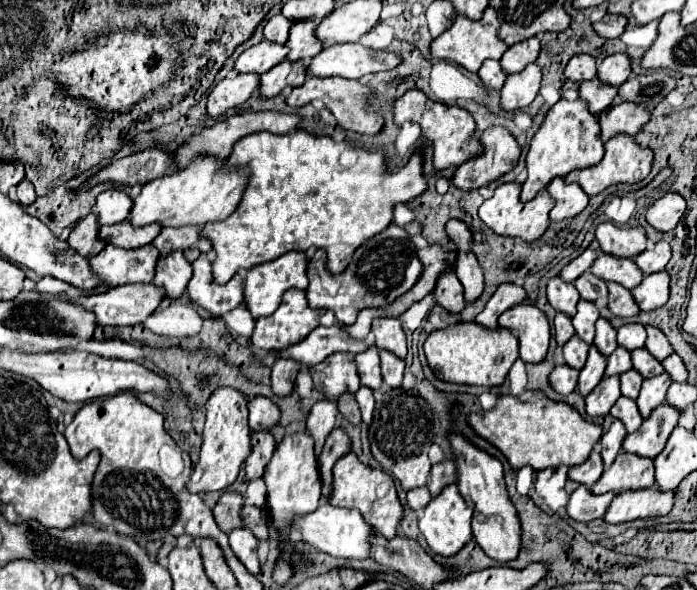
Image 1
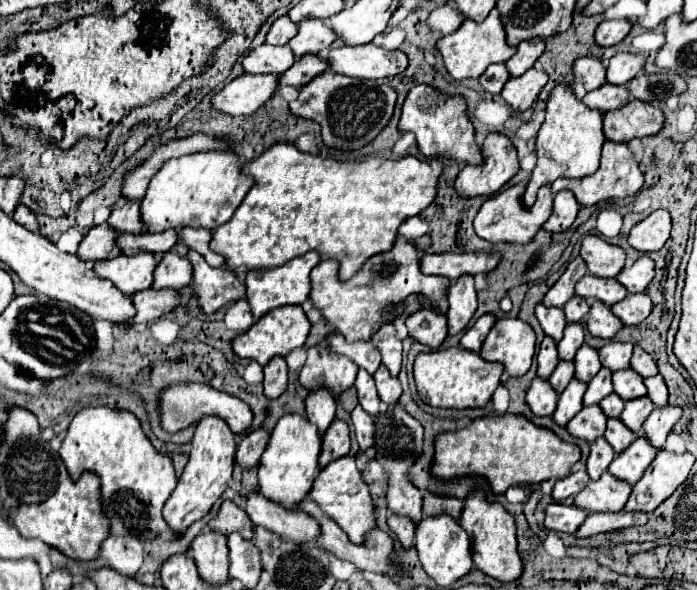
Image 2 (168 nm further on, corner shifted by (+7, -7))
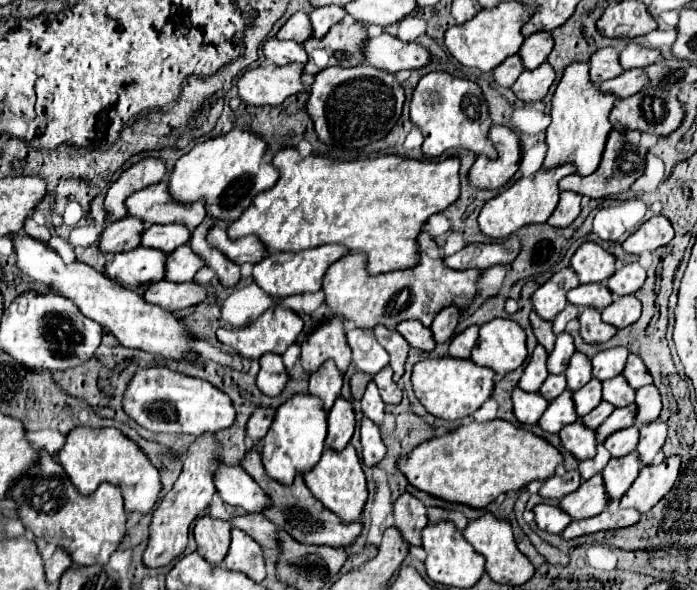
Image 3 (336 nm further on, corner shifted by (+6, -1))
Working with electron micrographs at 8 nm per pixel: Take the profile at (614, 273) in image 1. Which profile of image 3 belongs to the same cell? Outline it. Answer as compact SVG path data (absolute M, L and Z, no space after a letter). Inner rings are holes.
M603 282L587 284L587 286L583 284L567 292L567 302L573 306L581 306L581 308L589 306L589 308L603 310L613 302L613 296L611 292L607 292L607 286Z

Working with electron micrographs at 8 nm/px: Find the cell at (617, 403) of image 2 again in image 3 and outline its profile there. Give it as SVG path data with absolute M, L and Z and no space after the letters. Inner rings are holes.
M601 402L597 408L593 408L587 416L581 418L581 424L583 424L585 428L589 428L589 430L595 430L595 428L599 428L599 424L601 424L613 410L615 410L615 408L611 408L611 404Z

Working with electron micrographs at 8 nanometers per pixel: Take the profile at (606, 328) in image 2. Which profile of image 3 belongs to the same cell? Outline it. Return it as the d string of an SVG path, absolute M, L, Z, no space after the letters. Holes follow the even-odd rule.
M585 308L581 312L579 324L581 324L579 334L581 334L583 342L587 342L587 344L603 344L603 342L611 340L617 332L609 324L603 324L601 312L591 312L591 308Z

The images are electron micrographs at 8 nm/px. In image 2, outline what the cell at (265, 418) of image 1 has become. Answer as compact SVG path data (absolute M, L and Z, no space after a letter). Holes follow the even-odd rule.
M174 384L174 386L166 388L160 394L160 408L162 408L162 426L168 432L176 432L180 428L186 428L188 424L200 420L206 414L216 414L226 420L226 424L230 426L230 430L234 434L244 434L250 430L252 418L254 418L252 410L250 410L250 406L246 406L246 402L242 402L230 394L218 392L210 386L204 386L204 384Z

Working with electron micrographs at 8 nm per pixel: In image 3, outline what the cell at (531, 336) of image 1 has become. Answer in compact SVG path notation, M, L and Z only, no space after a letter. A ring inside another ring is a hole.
M497 318L479 328L471 362L491 368L495 374L509 374L527 358L523 328L507 318Z

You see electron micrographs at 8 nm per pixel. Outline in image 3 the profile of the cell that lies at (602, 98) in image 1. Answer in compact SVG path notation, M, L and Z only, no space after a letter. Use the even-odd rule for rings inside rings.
M633 68L633 70L625 70L621 76L615 76L607 82L603 82L599 88L603 92L613 92L619 100L623 100L623 98L629 98L629 96L641 92L647 84L649 84L649 78L647 78L645 70Z

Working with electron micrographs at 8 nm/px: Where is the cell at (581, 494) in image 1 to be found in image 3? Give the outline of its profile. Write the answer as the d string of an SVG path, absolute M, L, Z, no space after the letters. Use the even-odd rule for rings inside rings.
M537 504L533 508L533 514L539 530L545 530L551 534L561 534L563 528L571 522L569 516L563 516L563 512L559 512L559 508L551 504Z

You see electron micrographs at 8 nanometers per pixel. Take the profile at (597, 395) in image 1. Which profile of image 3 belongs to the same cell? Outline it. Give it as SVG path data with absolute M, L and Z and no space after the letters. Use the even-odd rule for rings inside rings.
M579 418L575 424L565 426L559 432L561 438L561 446L571 452L577 460L587 460L591 456L595 456L595 432L587 432L587 428L583 428L583 424L579 424Z

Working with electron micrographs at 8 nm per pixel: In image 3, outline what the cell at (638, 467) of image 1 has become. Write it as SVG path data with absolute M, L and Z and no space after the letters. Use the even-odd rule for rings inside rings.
M593 476L591 480L583 482L573 494L567 494L565 498L561 498L559 508L563 512L567 512L573 520L583 520L583 518L591 518L591 516L597 516L599 512L603 512L603 508L607 504L609 502L605 496L603 478Z

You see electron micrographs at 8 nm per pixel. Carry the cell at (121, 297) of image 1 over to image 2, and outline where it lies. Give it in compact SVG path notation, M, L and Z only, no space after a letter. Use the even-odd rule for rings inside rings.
M140 290L132 296L136 316L130 320L130 324L146 324L154 322L162 314L170 312L176 306L176 292L174 290Z

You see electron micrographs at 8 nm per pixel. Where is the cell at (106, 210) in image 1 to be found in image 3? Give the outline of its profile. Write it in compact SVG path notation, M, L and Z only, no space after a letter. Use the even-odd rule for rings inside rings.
M165 180L159 184L153 184L151 188L143 188L131 194L127 198L127 210L131 216L145 220L145 226L183 222L187 224L191 233L207 216L203 200L197 200L193 204L181 204L173 200Z

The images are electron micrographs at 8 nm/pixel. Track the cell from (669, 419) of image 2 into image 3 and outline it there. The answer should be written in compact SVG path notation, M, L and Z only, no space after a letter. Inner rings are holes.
M655 420L639 430L641 430L641 438L637 444L637 454L639 454L641 466L647 466L647 464L653 464L655 456L661 452L661 444L667 438L667 424Z

